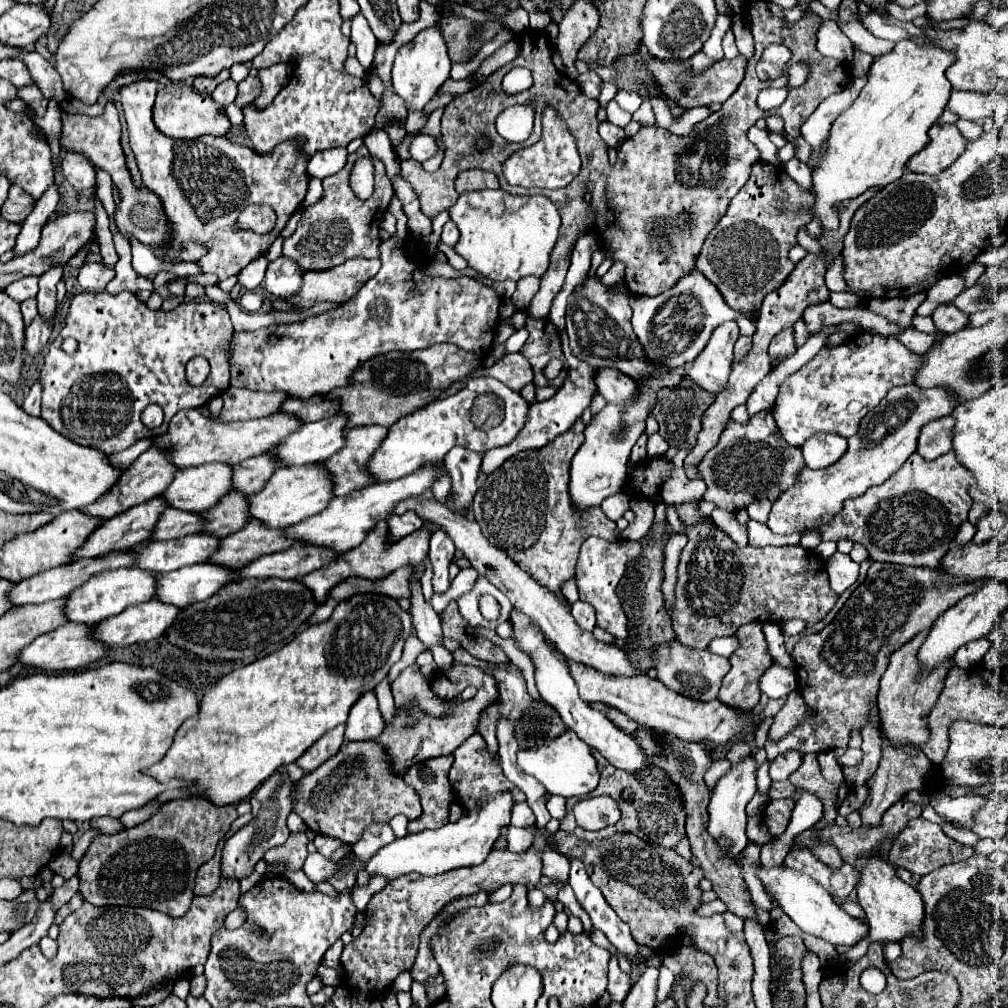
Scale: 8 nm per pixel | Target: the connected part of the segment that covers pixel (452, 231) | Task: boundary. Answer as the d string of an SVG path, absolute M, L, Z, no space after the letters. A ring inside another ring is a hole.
M446 223L444 225L444 231L442 231L442 243L446 243L446 245L450 245L450 247L454 247L454 243L458 241L458 229L454 227L454 223Z

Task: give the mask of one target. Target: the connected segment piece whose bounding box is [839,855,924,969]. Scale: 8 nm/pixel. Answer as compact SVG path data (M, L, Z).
M872 855L870 859L856 859L854 865L860 869L860 881L856 885L858 891L858 903L866 913L868 925L870 925L869 936L860 941L844 955L839 956L840 966L846 969L851 967L866 955L871 942L884 939L884 941L902 941L904 937L916 937L922 939L922 919L924 919L924 901L914 885L908 885L896 877L894 867L886 859L878 859Z

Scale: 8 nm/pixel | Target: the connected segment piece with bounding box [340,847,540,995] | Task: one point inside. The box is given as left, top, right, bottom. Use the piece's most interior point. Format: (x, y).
(398, 914)

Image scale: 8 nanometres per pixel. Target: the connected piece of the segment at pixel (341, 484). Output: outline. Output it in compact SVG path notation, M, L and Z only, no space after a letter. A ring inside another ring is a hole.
M368 425L346 433L344 447L324 461L324 467L332 473L334 497L348 495L354 489L372 483L370 475L366 475L366 459L380 447L386 431L388 429L382 425Z

